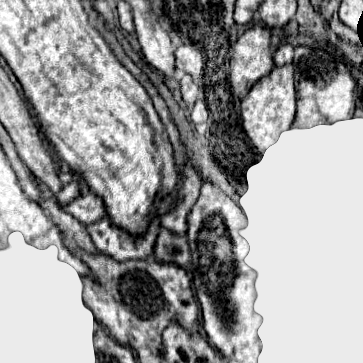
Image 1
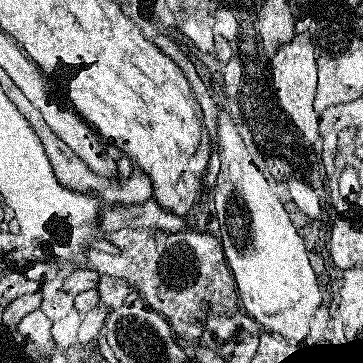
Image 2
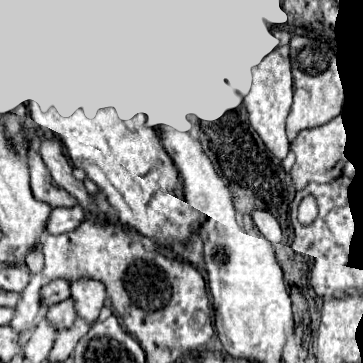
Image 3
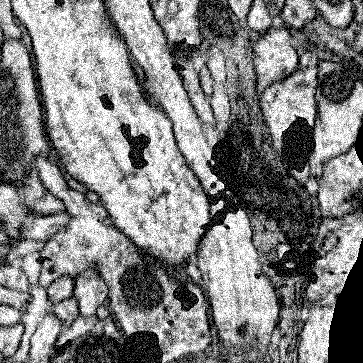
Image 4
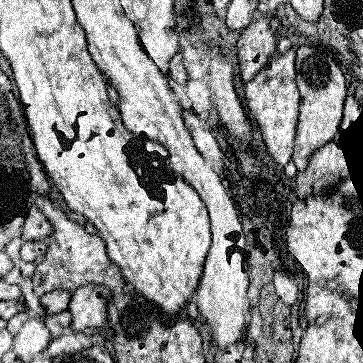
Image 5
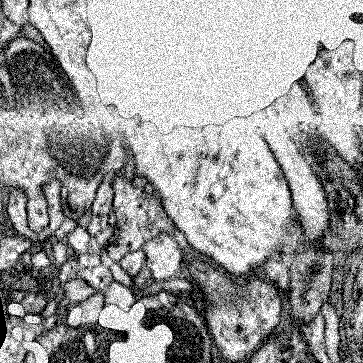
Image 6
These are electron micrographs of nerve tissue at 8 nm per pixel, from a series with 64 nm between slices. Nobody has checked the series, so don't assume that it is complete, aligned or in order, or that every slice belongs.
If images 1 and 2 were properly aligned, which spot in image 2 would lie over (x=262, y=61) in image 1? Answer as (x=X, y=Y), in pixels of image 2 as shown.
(x=284, y=30)

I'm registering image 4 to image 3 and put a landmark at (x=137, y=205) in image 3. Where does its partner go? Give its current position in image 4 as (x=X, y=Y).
(x=137, y=210)

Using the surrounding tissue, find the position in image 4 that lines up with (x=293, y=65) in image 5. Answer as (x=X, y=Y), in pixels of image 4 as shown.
(x=316, y=78)

